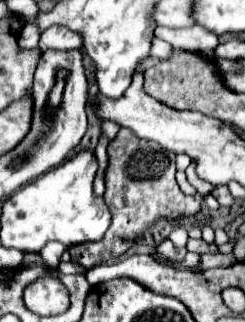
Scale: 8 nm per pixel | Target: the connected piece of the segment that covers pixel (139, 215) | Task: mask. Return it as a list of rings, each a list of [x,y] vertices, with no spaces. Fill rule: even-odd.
[[[120,129],[116,139],[108,145],[110,165],[106,171],[106,193],[104,199],[112,209],[112,225],[108,233],[92,245],[76,245],[70,249],[72,261],[80,263],[84,269],[92,269],[100,263],[114,261],[124,255],[134,237],[140,235],[156,217],[176,217],[176,215],[194,215],[202,207],[200,195],[184,195],[176,183],[176,155],[168,153],[162,145],[152,141],[140,141],[130,129]]]

